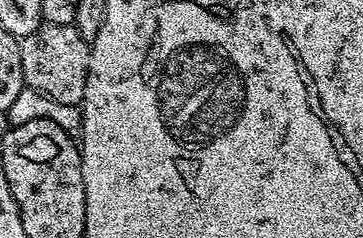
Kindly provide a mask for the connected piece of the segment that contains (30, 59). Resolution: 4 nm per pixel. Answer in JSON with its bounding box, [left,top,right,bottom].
[20,23,90,106]

